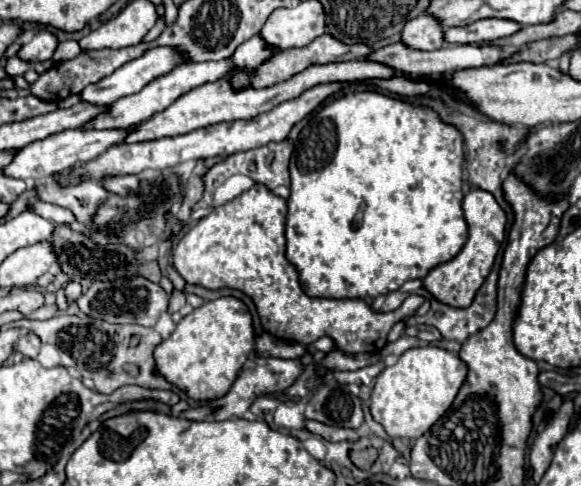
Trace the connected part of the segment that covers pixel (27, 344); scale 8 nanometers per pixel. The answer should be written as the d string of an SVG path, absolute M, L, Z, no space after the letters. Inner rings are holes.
M26 333L26 335L22 335L20 339L18 339L18 345L16 345L16 351L20 351L24 357L38 357L38 353L40 353L40 347L42 347L42 343L40 343L40 339L38 339L38 335L32 335L32 333Z

